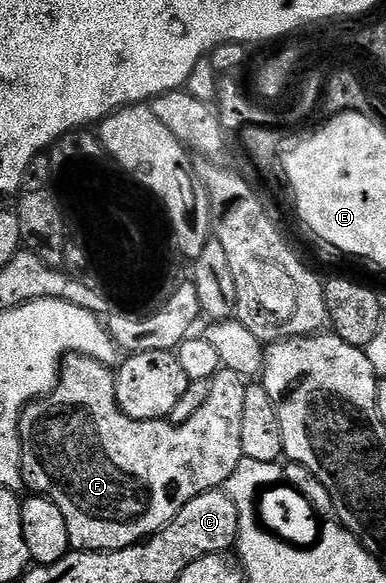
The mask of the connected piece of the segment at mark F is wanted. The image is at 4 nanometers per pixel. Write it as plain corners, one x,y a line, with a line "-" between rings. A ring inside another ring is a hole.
77,354
67,355
60,365
58,374
58,384
46,396
35,399
22,412
22,421
18,429
22,435
22,483
33,495
43,496
56,506
60,506
60,514
68,522
68,538
70,539
71,549
75,552
115,552
124,550
133,544
140,544
155,536
161,528
168,526
192,498
196,498
205,492
212,492
221,489
228,478
240,466
244,459
242,447
240,446
240,426
244,423
244,394
248,387
247,381
235,372
219,370
214,375
213,380
209,381
210,397
200,410
188,422
183,424
172,424
169,419
165,420
133,420
124,415
120,406
116,402
116,382
115,373
107,365
101,364
98,360
93,360
91,356
80,356

